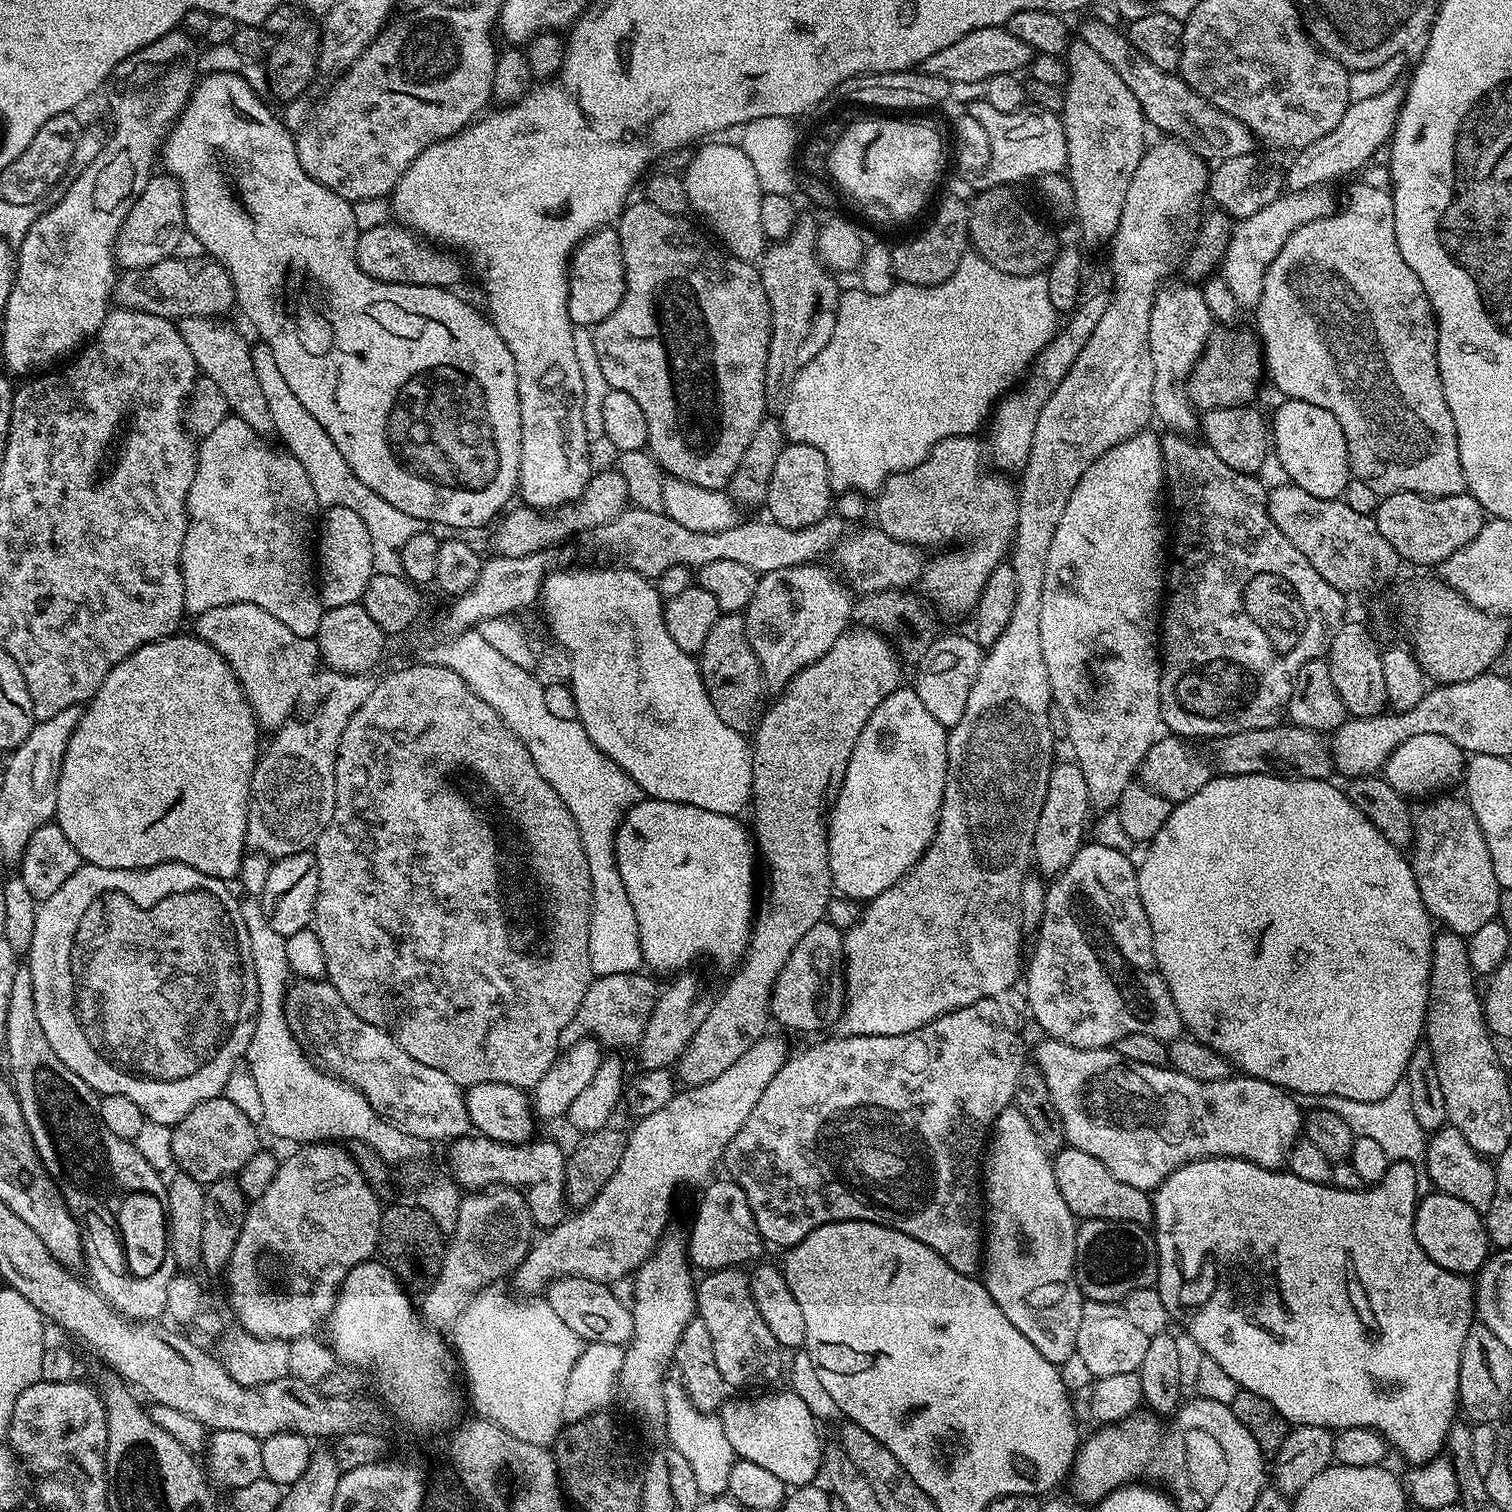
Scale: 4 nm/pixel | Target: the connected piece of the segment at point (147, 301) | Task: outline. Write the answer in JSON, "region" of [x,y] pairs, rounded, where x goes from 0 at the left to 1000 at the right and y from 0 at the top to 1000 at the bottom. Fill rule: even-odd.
{"region":[[[112,171],[99,177],[86,177],[79,181],[75,198],[80,204],[94,205],[119,213],[121,209],[146,209],[156,201],[156,190],[152,181],[140,171],[119,172]]]}

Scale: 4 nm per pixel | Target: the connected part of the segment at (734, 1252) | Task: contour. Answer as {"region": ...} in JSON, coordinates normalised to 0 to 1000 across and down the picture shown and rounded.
{"region":[[[483,779],[478,780],[472,780],[465,786],[466,788],[463,791],[463,797],[461,798],[460,805],[458,807],[458,815],[454,815],[454,817],[455,832],[457,838],[460,840],[492,837],[494,833],[501,833],[505,829],[505,825],[507,826],[506,821],[503,819],[503,814],[499,808],[499,803],[491,791],[485,790],[485,794],[478,794],[476,792],[476,788],[487,788],[487,782]]]}

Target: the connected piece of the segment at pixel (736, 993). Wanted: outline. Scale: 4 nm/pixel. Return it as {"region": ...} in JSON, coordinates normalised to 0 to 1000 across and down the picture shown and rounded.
{"region":[[[562,415],[552,425],[552,427],[549,427],[549,430],[546,430],[546,433],[544,433],[544,435],[541,435],[538,439],[531,442],[522,450],[521,454],[514,460],[516,461],[509,468],[507,466],[507,470],[503,473],[499,482],[499,489],[496,492],[497,495],[497,528],[496,530],[496,538],[497,537],[498,545],[497,545],[497,547],[498,548],[499,548],[499,547],[501,548],[501,550],[499,550],[499,558],[501,562],[502,568],[504,569],[505,573],[505,571],[508,573],[508,588],[506,590],[505,588],[504,595],[502,596],[497,609],[497,619],[495,621],[494,628],[489,636],[488,640],[486,641],[487,643],[485,644],[481,649],[481,654],[478,657],[476,656],[473,659],[473,664],[470,668],[467,676],[464,676],[464,679],[462,679],[459,687],[456,687],[456,689],[454,692],[452,696],[450,698],[449,701],[446,704],[446,711],[448,712],[450,718],[462,718],[470,716],[472,713],[475,713],[475,710],[478,710],[478,708],[481,707],[482,705],[485,705],[485,702],[488,702],[488,700],[491,700],[491,697],[493,697],[493,694],[496,694],[496,692],[499,689],[501,689],[507,685],[509,682],[508,677],[509,678],[511,651],[513,649],[513,645],[516,644],[517,639],[522,634],[525,626],[528,626],[530,618],[533,618],[533,615],[536,615],[536,612],[543,610],[548,605],[548,598],[552,594],[550,579],[549,578],[549,567],[548,567],[548,540],[550,538],[550,532],[553,529],[553,526],[556,524],[557,517],[560,515],[560,507],[562,504],[562,499],[565,499],[565,493],[567,491],[567,488],[570,485],[570,483],[573,480],[575,472],[578,472],[579,468],[587,460],[596,454],[597,452],[597,450],[595,450],[596,435],[594,433],[593,429],[591,427],[589,429],[587,425],[589,426],[578,415]]]}

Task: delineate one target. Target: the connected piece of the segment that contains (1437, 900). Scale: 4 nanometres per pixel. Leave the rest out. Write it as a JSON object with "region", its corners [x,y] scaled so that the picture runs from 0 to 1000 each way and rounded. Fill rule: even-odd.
{"region":[[[950,526],[950,529],[945,528],[939,535],[936,535],[934,540],[934,557],[933,559],[933,571],[937,579],[940,597],[944,601],[948,609],[952,608],[958,616],[963,616],[969,620],[972,620],[979,612],[990,608],[992,603],[993,587],[991,581],[988,581],[988,570],[985,570],[985,562],[983,554],[976,543],[975,536],[970,528],[963,526]]]}

